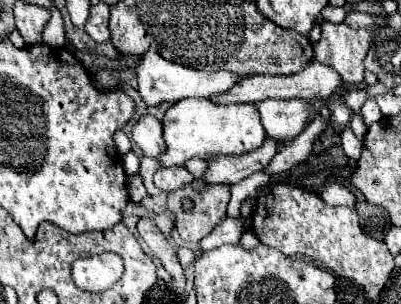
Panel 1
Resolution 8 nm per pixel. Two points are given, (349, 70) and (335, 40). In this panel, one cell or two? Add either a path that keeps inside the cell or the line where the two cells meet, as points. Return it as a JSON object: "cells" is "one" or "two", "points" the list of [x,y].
{"cells":"one","points":[[338,56]]}

